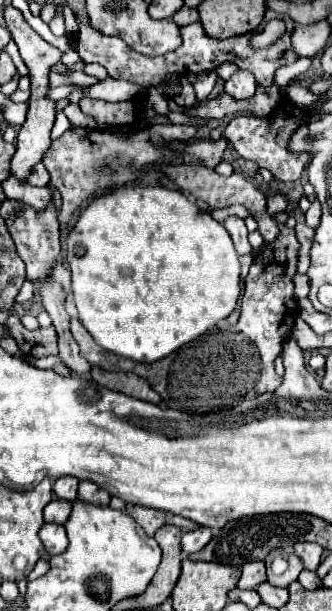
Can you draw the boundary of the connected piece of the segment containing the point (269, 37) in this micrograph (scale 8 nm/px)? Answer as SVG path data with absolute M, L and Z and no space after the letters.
M274 19L274 21L266 23L264 31L260 31L260 33L256 33L252 37L252 43L256 47L262 47L262 45L268 45L268 43L274 43L278 37L282 37L282 33L284 33L284 23L278 21L278 19Z

